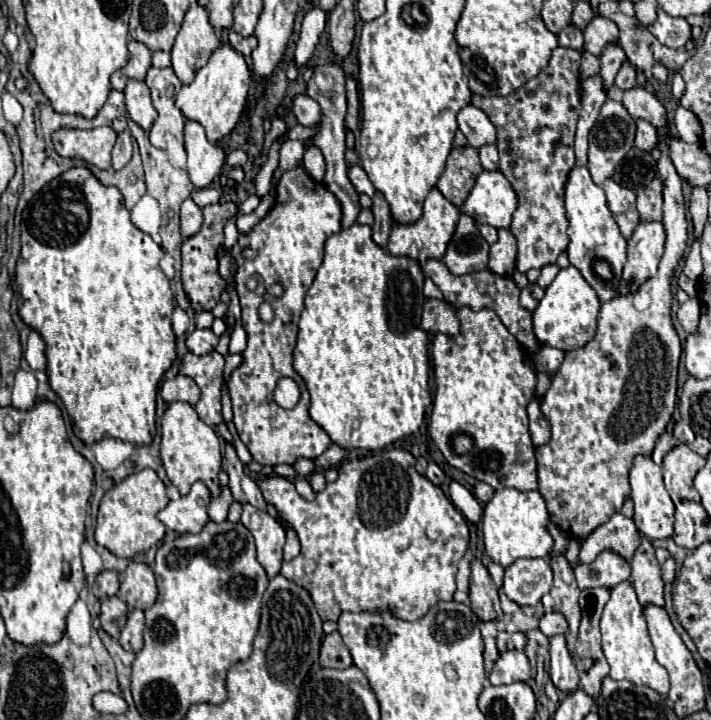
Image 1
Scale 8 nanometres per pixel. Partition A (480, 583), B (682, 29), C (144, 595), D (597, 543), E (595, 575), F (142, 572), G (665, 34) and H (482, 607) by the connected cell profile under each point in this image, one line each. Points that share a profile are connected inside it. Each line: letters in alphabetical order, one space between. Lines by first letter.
A H
B G
C F
D
E

